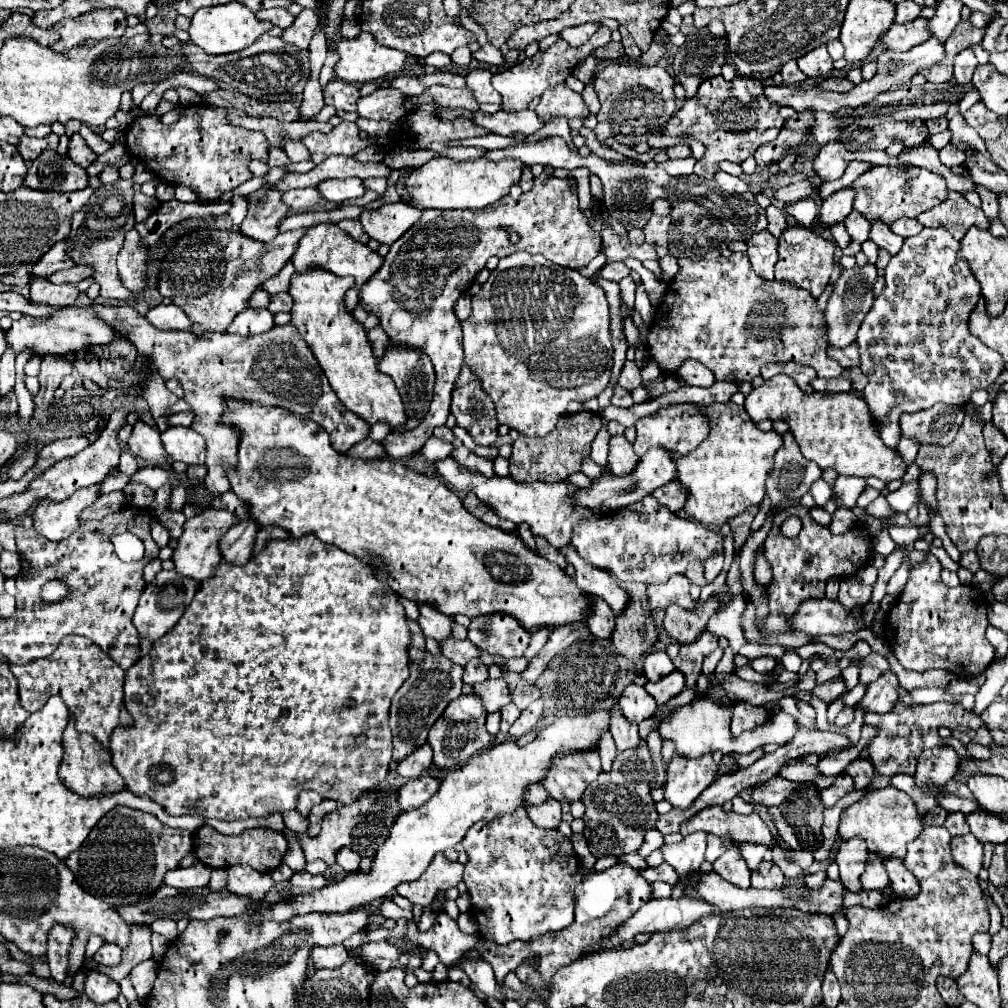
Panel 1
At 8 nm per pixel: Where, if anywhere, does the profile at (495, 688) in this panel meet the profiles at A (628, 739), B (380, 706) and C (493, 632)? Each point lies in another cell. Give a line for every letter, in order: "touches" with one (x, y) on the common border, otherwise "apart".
A: apart
B: apart
C: apart

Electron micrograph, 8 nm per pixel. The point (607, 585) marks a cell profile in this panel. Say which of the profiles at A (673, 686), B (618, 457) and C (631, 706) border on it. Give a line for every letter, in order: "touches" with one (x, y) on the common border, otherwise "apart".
A: apart
B: apart
C: apart

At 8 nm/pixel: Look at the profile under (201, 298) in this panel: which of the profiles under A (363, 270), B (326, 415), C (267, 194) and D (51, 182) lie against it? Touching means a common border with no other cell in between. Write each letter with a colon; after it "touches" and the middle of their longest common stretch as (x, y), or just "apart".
A: touches (297, 243)
B: touches (206, 333)
C: touches (258, 239)
D: apart

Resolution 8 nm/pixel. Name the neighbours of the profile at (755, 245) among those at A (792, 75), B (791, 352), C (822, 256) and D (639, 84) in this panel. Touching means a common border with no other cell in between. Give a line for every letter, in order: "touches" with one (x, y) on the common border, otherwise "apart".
A: apart
B: touches (754, 270)
C: touches (777, 257)
D: apart

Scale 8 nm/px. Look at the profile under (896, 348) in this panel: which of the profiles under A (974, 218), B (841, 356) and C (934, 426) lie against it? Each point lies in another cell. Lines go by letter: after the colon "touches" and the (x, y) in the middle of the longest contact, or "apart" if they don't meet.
A: touches (945, 230)
B: touches (858, 353)
C: touches (932, 405)

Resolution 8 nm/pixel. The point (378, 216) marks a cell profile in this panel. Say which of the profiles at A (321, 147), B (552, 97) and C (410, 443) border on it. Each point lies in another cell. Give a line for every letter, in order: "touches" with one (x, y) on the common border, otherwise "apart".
A: apart
B: apart
C: touches (408, 228)

